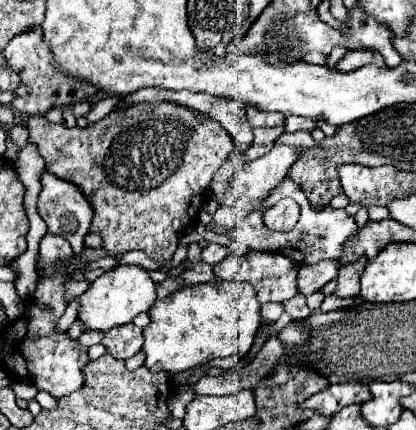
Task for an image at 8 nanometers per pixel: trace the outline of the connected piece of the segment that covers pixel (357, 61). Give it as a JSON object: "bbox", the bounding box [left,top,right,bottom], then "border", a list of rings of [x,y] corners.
{"bbox":[337,48,383,72],"border":[[[363,48],[363,50],[349,50],[339,62],[337,62],[337,70],[339,72],[353,72],[359,70],[367,64],[375,64],[375,66],[383,66],[383,56],[379,56],[379,52]]]}

